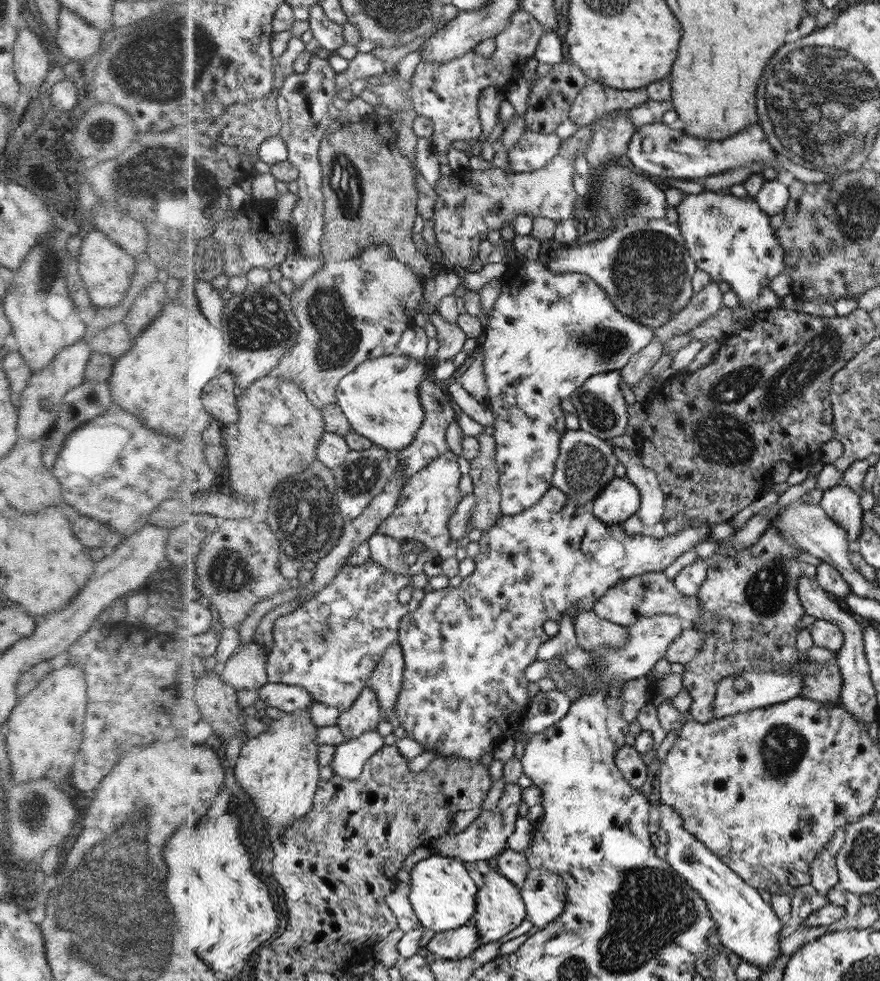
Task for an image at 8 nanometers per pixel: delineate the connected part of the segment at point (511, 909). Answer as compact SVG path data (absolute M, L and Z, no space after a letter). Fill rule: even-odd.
M490 871L488 874L479 877L481 881L479 894L476 895L478 906L476 907L474 925L479 929L479 936L482 938L482 944L488 942L497 942L506 936L508 932L512 932L526 916L524 908L523 895L520 890L498 872Z

